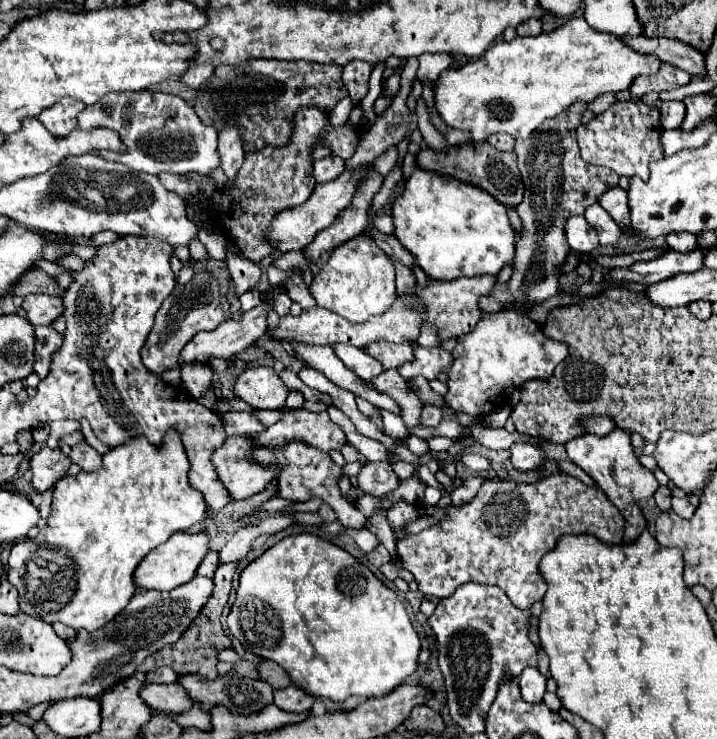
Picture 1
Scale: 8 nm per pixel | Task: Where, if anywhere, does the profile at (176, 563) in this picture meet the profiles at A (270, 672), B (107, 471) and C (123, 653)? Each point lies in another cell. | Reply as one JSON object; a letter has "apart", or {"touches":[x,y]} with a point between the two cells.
{"A":"apart","B":{"touches":[148,554]},"C":{"touches":[167,590]}}

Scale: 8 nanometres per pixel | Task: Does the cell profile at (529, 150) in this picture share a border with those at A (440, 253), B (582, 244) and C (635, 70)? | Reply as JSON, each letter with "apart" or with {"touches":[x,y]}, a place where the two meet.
{"A":{"touches":[515,251]},"B":{"touches":[564,229]},"C":{"touches":[552,117]}}

